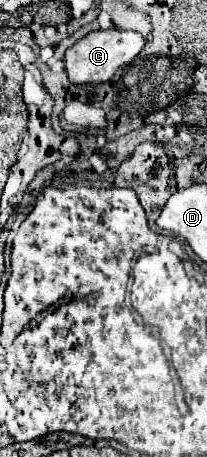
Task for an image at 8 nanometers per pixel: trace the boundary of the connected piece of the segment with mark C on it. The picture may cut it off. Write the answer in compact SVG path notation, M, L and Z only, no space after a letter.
M96 30L78 40L72 48L66 50L66 72L72 84L98 84L98 82L108 82L116 70L124 64L130 64L140 50L144 48L144 38L138 32L130 30Z

